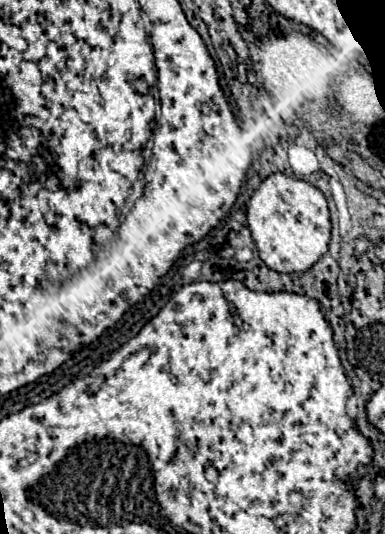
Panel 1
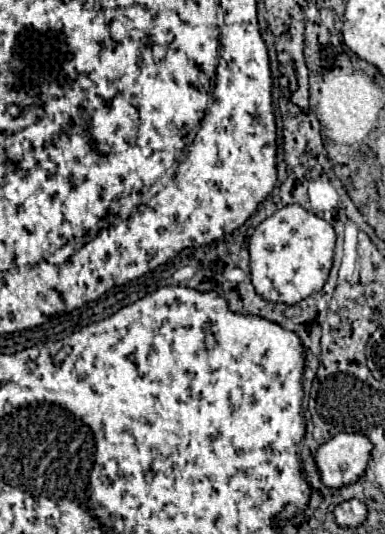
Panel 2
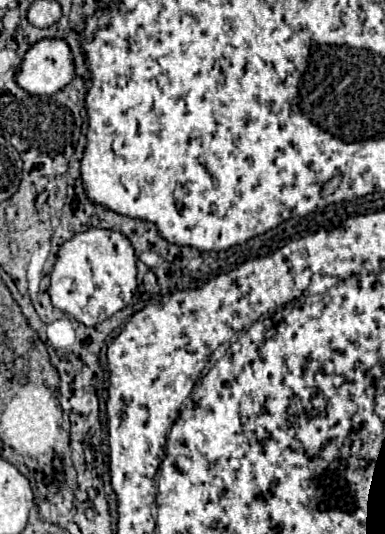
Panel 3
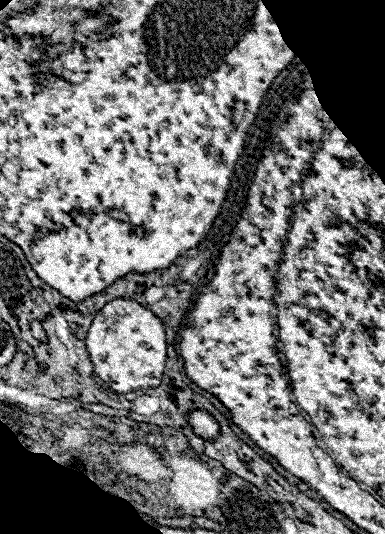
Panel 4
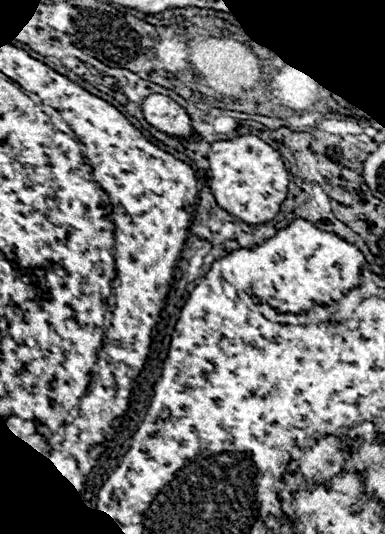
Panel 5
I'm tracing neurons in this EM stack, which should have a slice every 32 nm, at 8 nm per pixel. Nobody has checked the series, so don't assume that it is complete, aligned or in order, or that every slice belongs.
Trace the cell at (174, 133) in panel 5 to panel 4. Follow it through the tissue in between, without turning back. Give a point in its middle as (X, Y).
(204, 426)

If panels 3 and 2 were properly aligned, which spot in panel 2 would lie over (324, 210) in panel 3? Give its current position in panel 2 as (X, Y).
(64, 330)

